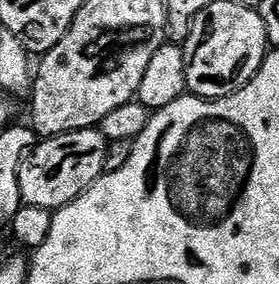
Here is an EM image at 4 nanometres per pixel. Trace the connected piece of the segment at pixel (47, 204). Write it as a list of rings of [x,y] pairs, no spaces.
[[[98,128],[75,130],[69,134],[55,134],[53,138],[44,138],[36,143],[27,157],[20,163],[21,200],[25,206],[37,206],[53,212],[70,204],[84,190],[89,190],[100,175],[105,173],[104,165],[110,143]]]

